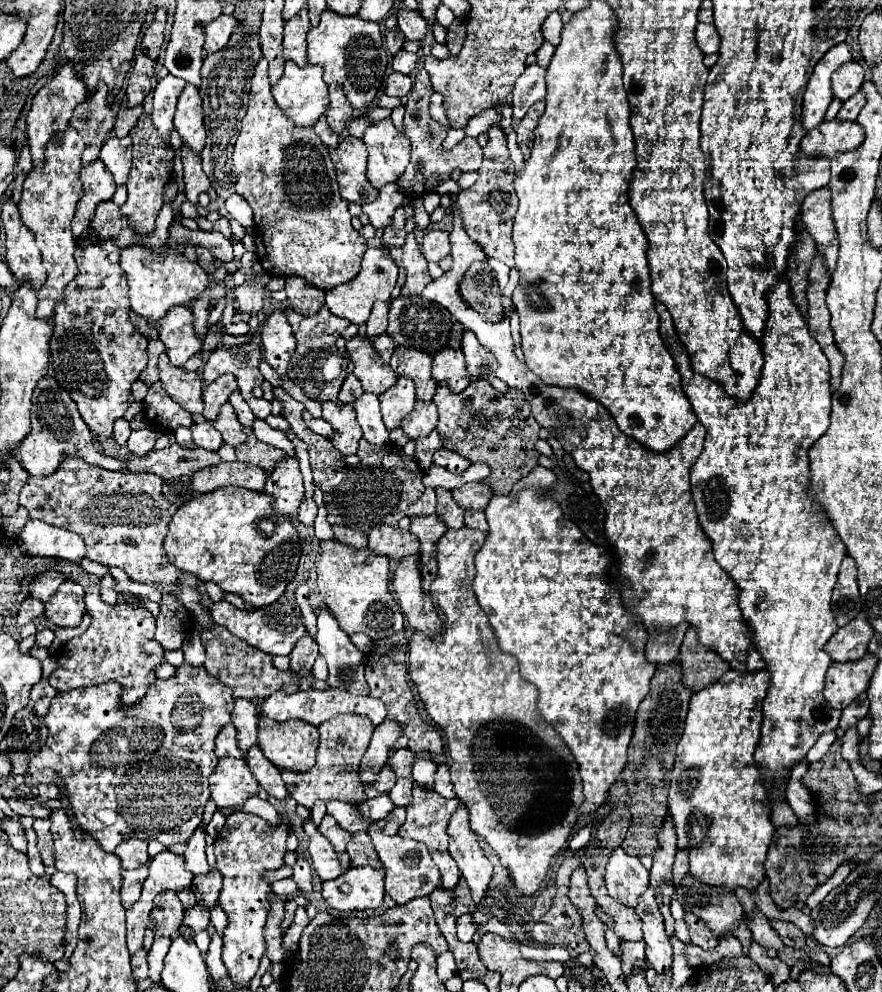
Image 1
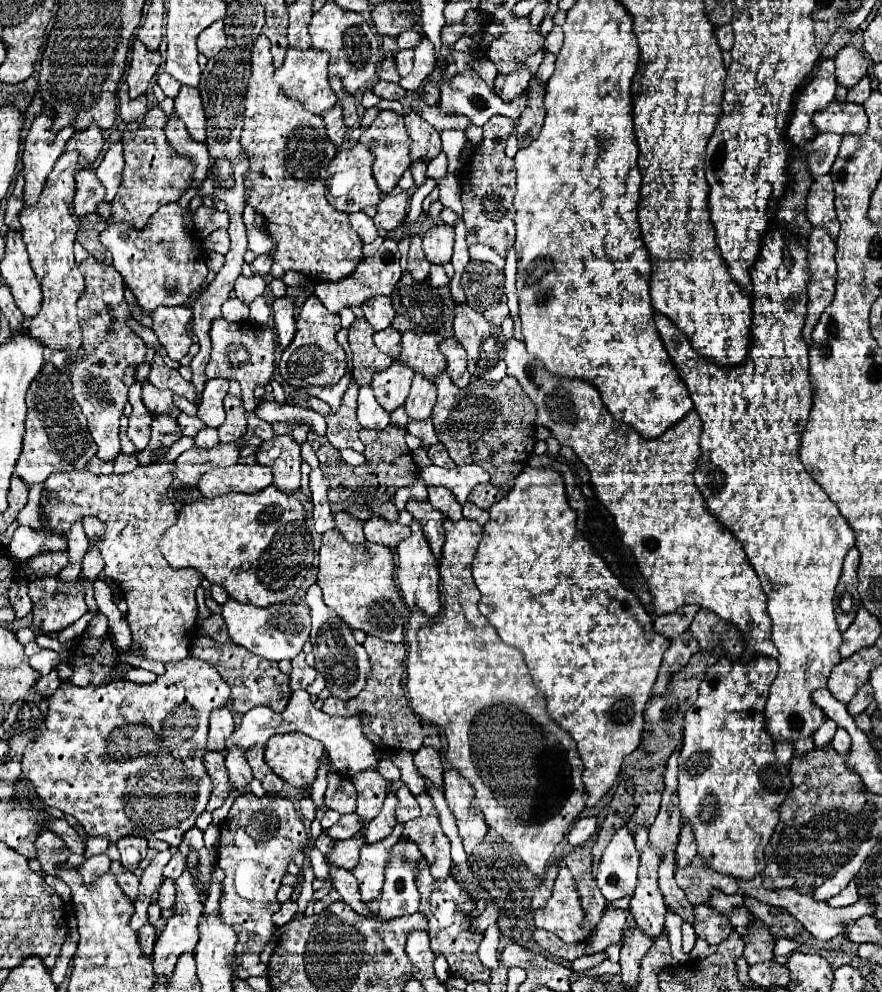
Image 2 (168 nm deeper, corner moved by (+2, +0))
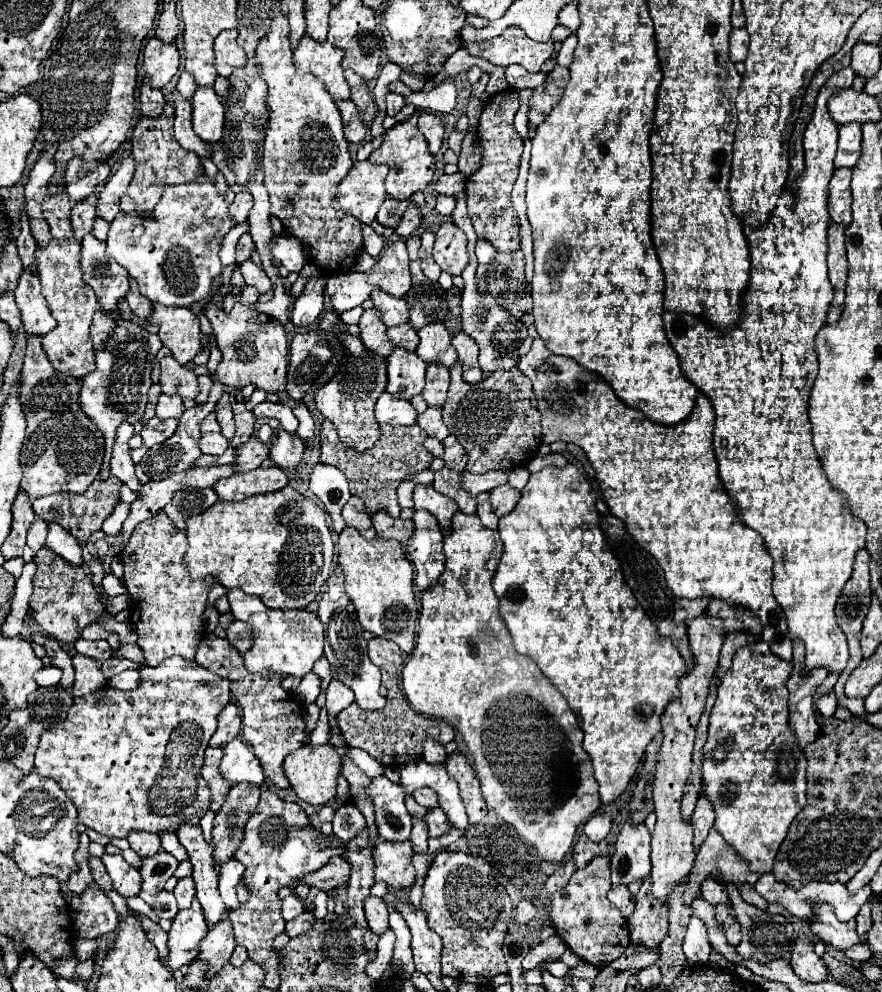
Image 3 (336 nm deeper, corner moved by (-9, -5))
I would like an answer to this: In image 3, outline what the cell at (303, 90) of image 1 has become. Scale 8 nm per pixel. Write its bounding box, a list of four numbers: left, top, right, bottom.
[294,36,350,100]

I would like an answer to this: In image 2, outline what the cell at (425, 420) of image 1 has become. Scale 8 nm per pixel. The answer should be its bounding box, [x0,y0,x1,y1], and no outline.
[405,373,437,421]

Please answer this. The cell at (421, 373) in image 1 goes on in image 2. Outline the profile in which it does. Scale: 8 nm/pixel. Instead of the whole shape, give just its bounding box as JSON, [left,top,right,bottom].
[399,333,445,381]

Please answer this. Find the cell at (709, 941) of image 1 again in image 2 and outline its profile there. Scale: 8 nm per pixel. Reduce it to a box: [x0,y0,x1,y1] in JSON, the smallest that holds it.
[695,905,731,945]

